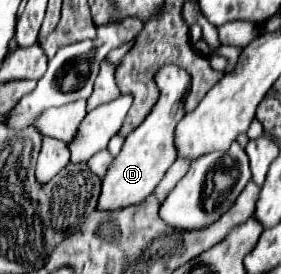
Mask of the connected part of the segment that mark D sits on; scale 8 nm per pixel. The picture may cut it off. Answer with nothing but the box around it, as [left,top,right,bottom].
[97,65,189,211]

